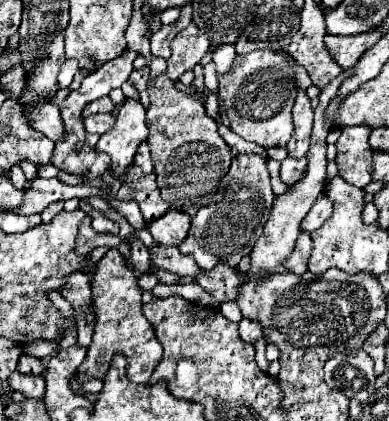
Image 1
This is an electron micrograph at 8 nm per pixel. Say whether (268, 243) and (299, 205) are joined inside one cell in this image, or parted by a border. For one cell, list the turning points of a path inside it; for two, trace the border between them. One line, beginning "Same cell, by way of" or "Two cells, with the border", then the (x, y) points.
Same cell, by way of (281, 223)

